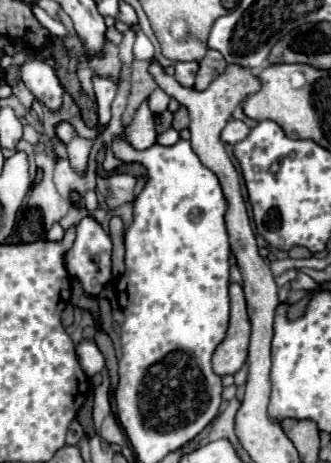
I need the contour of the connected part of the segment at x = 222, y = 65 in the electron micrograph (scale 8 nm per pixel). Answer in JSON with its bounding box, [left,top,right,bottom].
[194,51,228,91]

